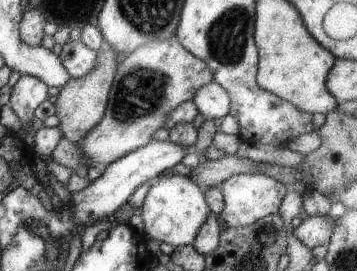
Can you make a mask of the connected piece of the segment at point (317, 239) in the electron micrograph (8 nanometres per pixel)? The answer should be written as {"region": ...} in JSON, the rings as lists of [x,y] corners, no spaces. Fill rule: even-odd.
{"region":[[[328,213],[328,218],[319,215],[307,216],[305,220],[292,229],[292,236],[304,248],[311,251],[318,245],[325,246],[330,240],[334,220]]]}

